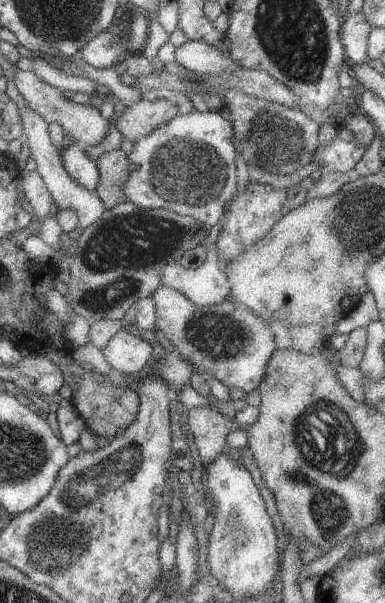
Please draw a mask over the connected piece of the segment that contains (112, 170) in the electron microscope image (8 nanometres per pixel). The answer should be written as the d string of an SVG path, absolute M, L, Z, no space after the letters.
M122 149L104 152L96 164L100 172L100 179L96 193L107 209L113 205L127 202L122 194L125 181L129 176L128 155Z

